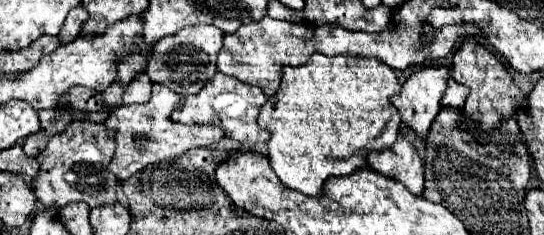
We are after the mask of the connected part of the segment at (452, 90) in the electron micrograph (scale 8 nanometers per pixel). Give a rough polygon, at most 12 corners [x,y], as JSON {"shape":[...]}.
{"shape":[[448,79],[442,105],[464,105],[468,89]]}

